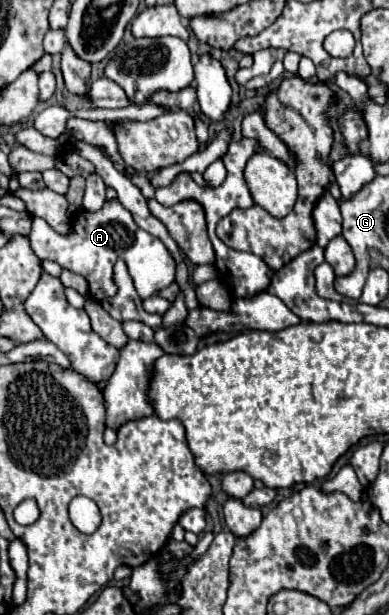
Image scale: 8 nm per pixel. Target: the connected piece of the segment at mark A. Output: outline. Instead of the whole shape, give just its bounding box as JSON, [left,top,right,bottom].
[28,201,176,301]

